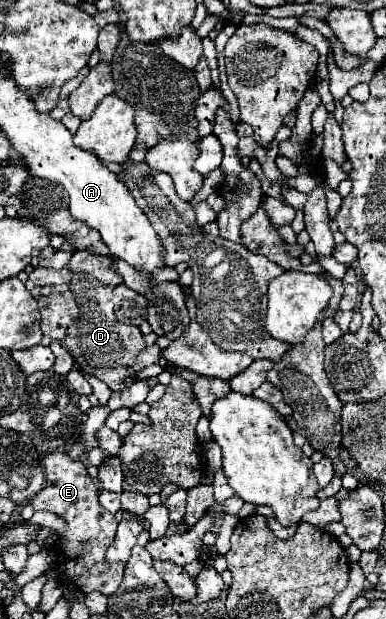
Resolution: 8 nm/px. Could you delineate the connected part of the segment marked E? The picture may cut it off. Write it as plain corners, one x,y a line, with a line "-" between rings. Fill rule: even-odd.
54,451
44,457
44,489
32,497
34,511
52,511
68,523
68,531
64,537
58,539
56,549
56,569
62,581
76,585
82,593
104,593
112,595
124,573
122,563
106,563
104,553
112,545
116,535
116,519
98,503
96,487
86,471
82,461
70,461
64,451

